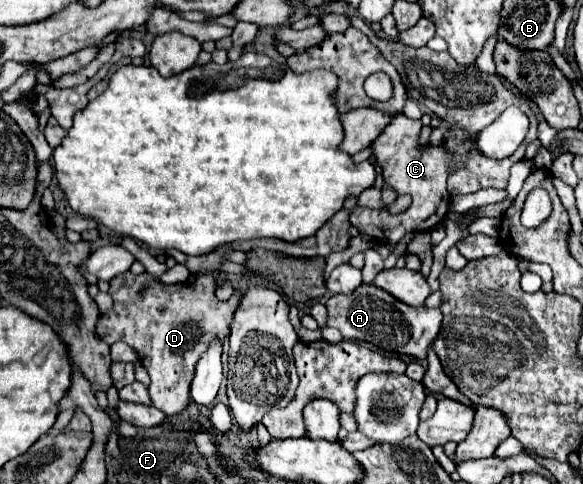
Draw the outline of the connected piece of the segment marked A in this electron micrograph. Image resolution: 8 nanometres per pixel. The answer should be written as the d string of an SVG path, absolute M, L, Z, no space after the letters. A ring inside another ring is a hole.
M362 284L352 294L336 294L326 302L328 308L328 326L338 328L344 340L362 340L368 344L374 344L380 350L396 352L396 354L408 354L418 360L426 360L428 348L432 346L432 340L436 340L442 324L442 312L440 308L414 308L408 306L394 296L390 296L386 290L380 290L378 286Z

